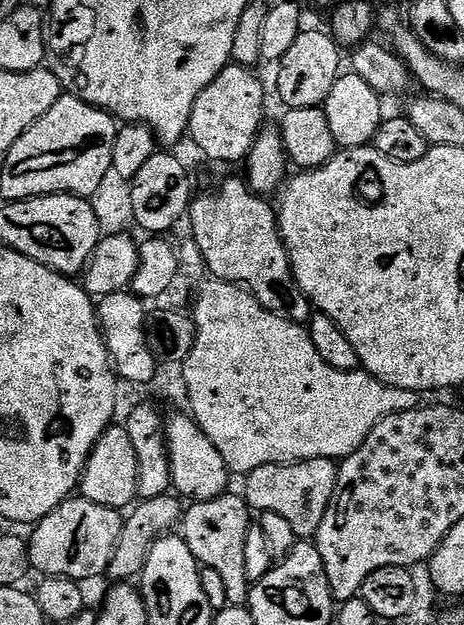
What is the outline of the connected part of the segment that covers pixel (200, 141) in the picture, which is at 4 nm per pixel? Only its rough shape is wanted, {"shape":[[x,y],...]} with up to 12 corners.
{"shape":[[226,66],[192,107],[189,140],[210,161],[245,162],[266,89]]}

